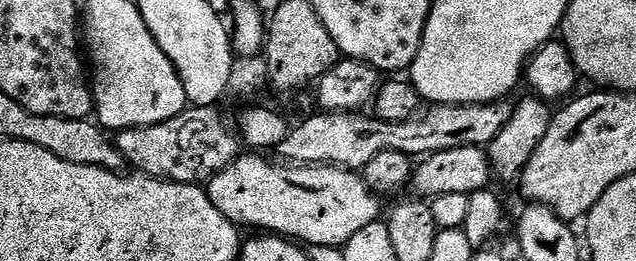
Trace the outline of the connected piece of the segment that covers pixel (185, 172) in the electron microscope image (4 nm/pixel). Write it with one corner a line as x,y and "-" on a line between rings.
188,107
173,119
165,119
165,123
120,129
114,134
113,140
124,162
132,164
140,174
182,185
206,183
225,171
225,167
229,167
241,155
241,137
236,126
234,129
217,110
215,107

